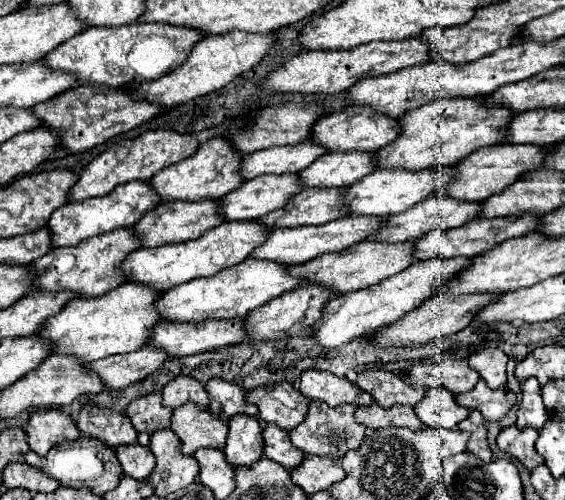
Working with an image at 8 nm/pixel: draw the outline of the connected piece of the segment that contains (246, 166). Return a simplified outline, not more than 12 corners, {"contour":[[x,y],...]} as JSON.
{"contour":[[310,142],[258,150],[242,158],[244,180],[297,173],[320,158]]}

